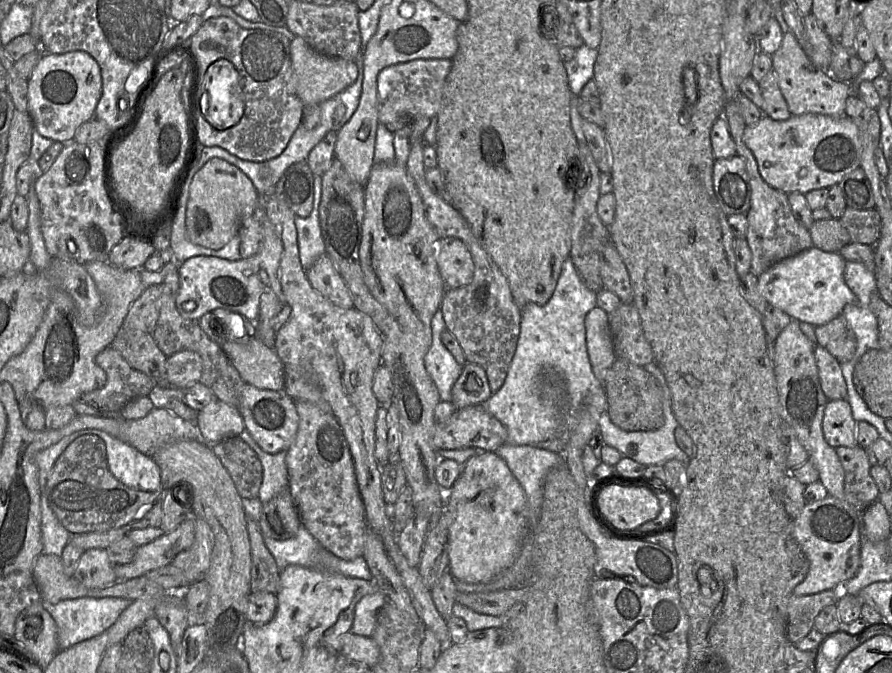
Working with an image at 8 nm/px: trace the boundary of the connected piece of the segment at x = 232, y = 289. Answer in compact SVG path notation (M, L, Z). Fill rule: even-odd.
M259 196L259 206L254 214L261 225L263 234L262 246L257 254L237 261L201 255L191 257L178 266L179 290L176 296L176 306L182 317L198 320L205 313L221 308L243 315L256 326L260 296L264 292L273 291L279 300L283 301L278 279L279 264L283 253L280 228L268 219L263 209L261 196Z

